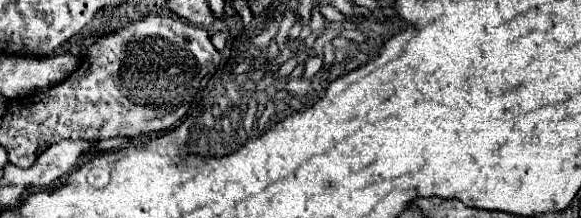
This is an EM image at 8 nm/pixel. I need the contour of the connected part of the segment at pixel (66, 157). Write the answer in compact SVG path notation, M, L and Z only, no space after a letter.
M61 140L59 144L49 146L41 156L39 162L35 164L47 164L43 168L55 168L55 178L57 170L71 170L77 164L77 158L97 142L79 142L79 140Z

